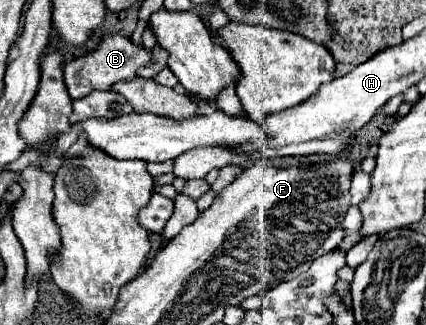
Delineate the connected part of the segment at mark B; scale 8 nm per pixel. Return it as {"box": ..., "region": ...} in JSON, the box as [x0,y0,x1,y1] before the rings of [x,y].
{"box":[64,33,150,99],"region":[[[106,33],[102,35],[98,47],[82,57],[72,59],[64,67],[64,81],[68,87],[68,93],[72,99],[80,99],[88,95],[90,91],[108,91],[116,81],[126,81],[136,77],[136,69],[146,65],[150,61],[150,51],[146,47],[140,47],[132,43],[128,37],[122,37],[118,33]]]}

